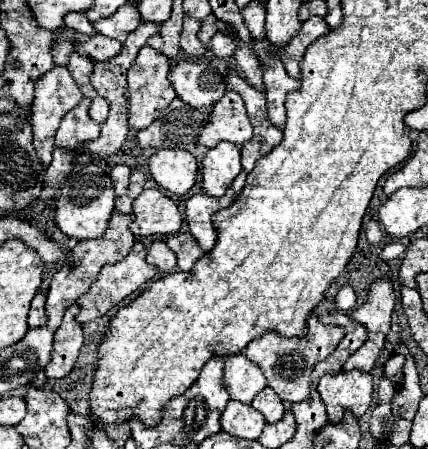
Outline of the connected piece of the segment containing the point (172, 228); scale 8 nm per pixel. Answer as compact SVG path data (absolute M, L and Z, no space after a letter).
M146 188L136 200L132 212L136 218L130 224L136 236L154 234L176 234L182 226L182 214L172 198L158 188Z

